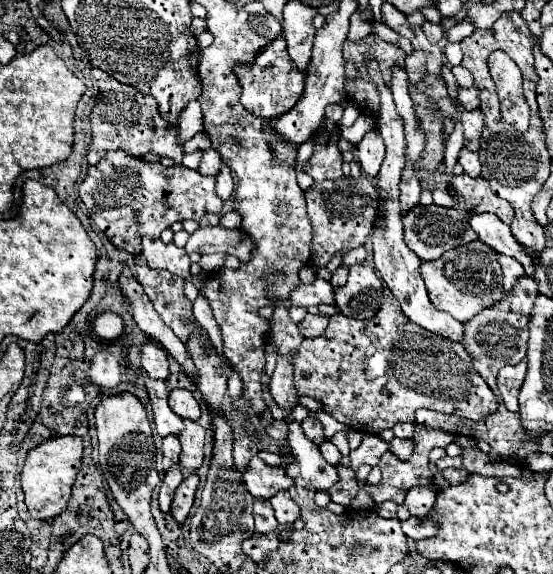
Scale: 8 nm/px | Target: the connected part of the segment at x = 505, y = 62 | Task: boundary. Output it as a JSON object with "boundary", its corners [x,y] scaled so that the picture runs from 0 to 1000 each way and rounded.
{"boundary":[[[908,89],[890,92],[882,99],[882,113],[886,113],[886,131],[897,145],[897,159],[904,169],[908,204],[937,228],[951,228],[958,200],[955,200],[955,183],[940,152],[944,145],[940,120]]]}

